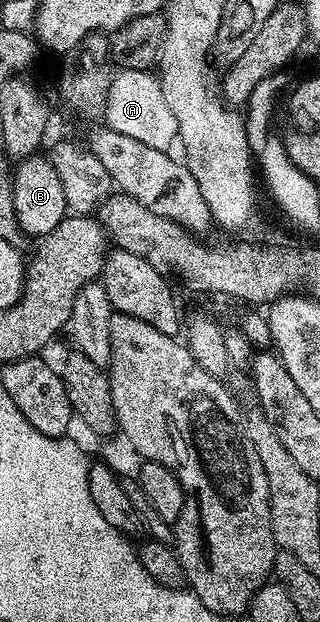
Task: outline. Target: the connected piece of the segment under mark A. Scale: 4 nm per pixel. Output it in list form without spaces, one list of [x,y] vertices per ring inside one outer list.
[[[122,68],[119,75],[115,75],[109,82],[108,99],[105,102],[105,113],[103,116],[106,126],[115,129],[116,132],[123,133],[124,136],[132,137],[135,141],[147,145],[148,148],[169,151],[172,143],[177,139],[178,126],[175,117],[172,116],[171,109],[164,100],[160,80],[149,71],[127,70]]]

